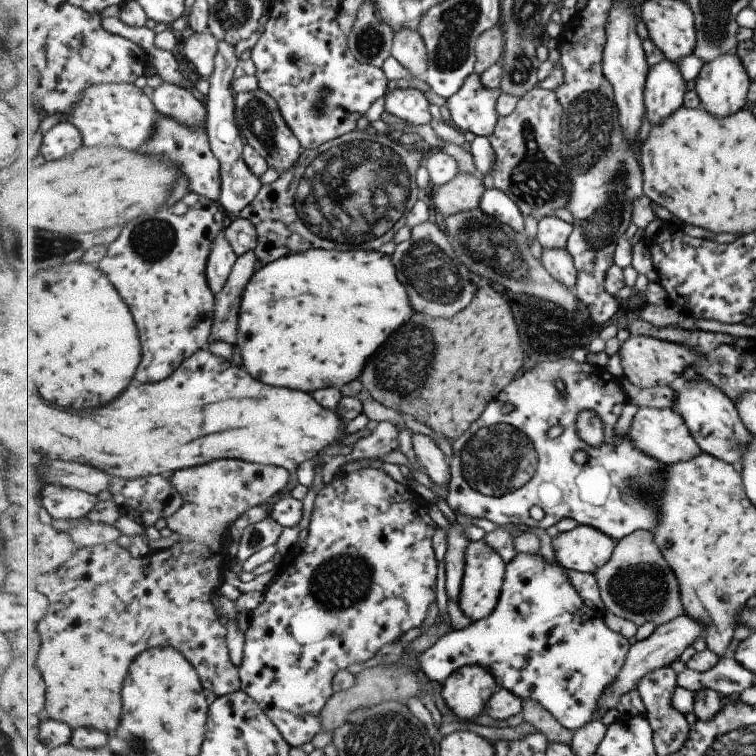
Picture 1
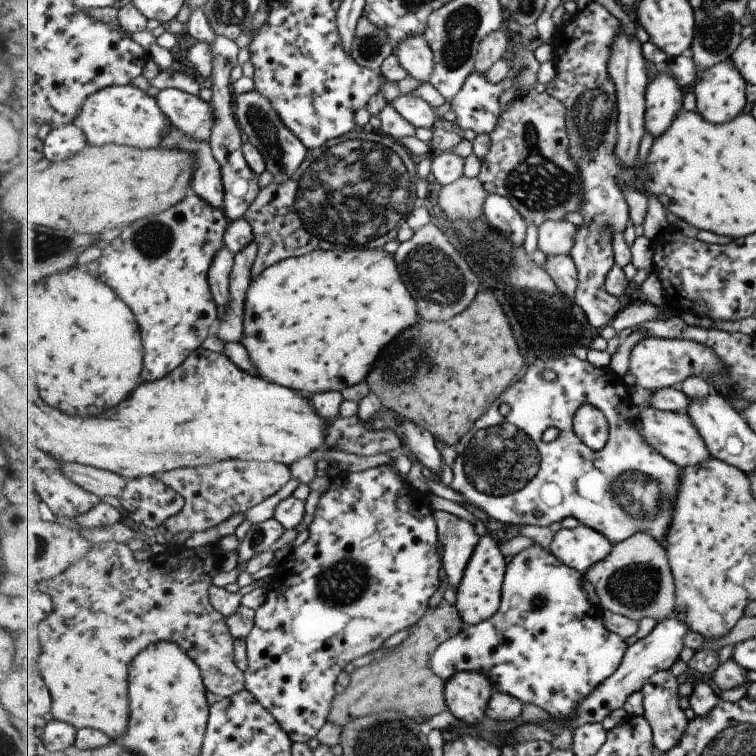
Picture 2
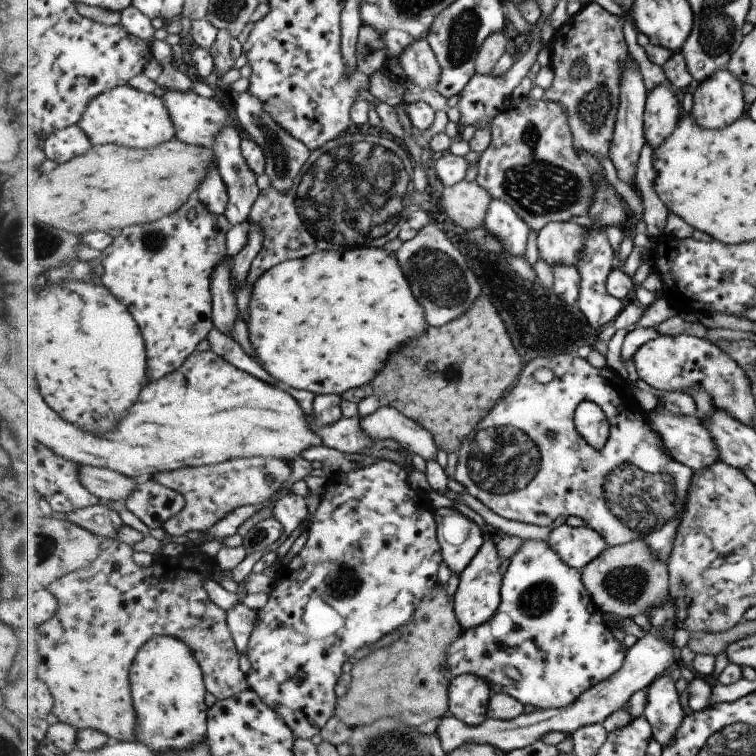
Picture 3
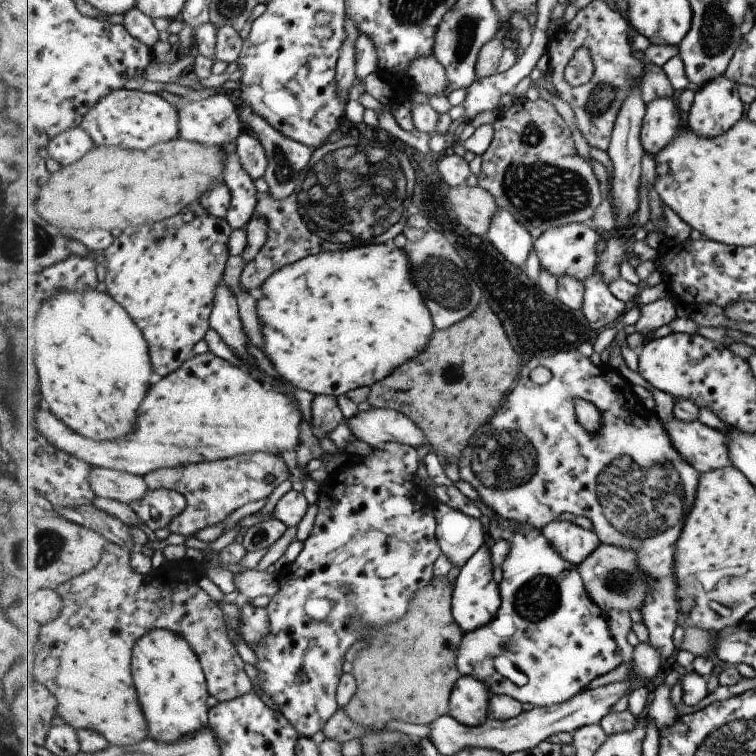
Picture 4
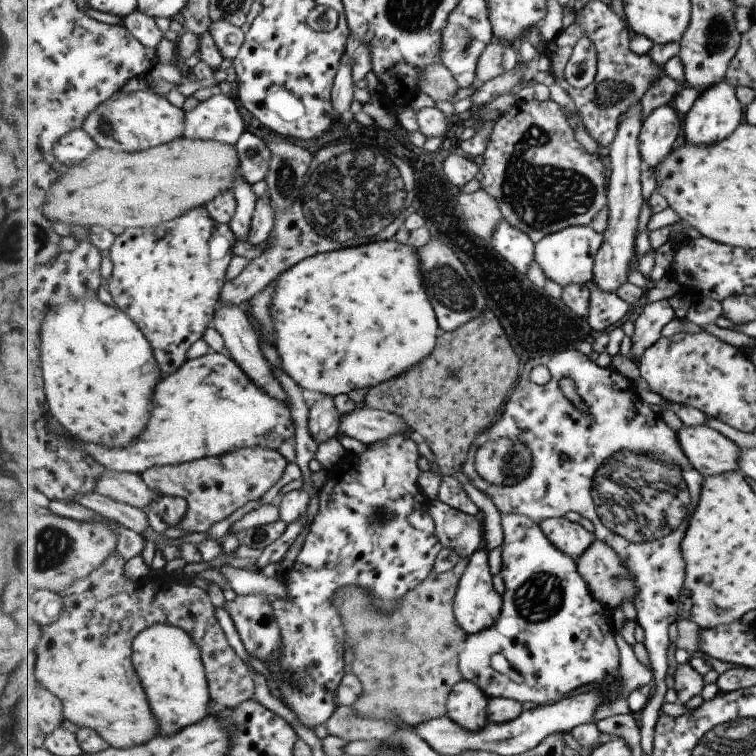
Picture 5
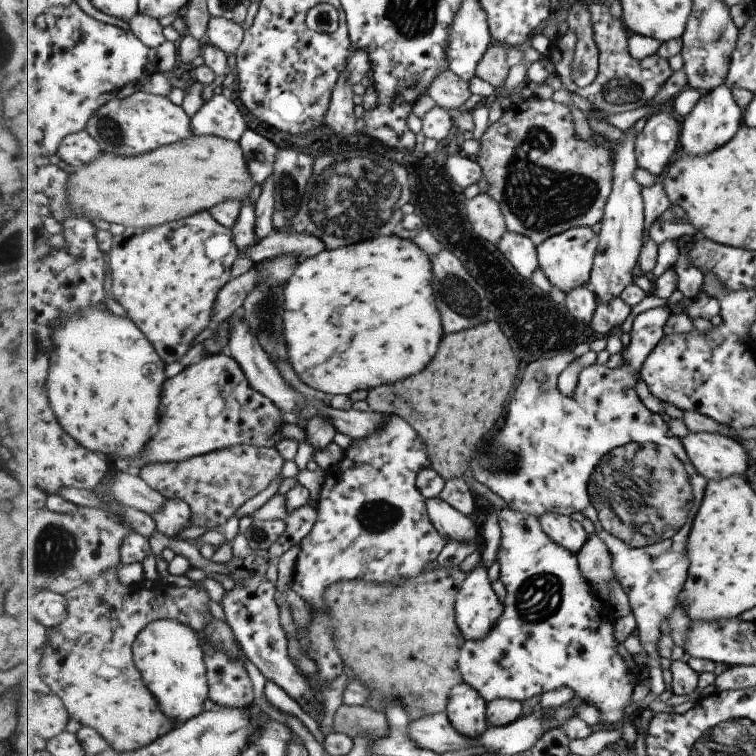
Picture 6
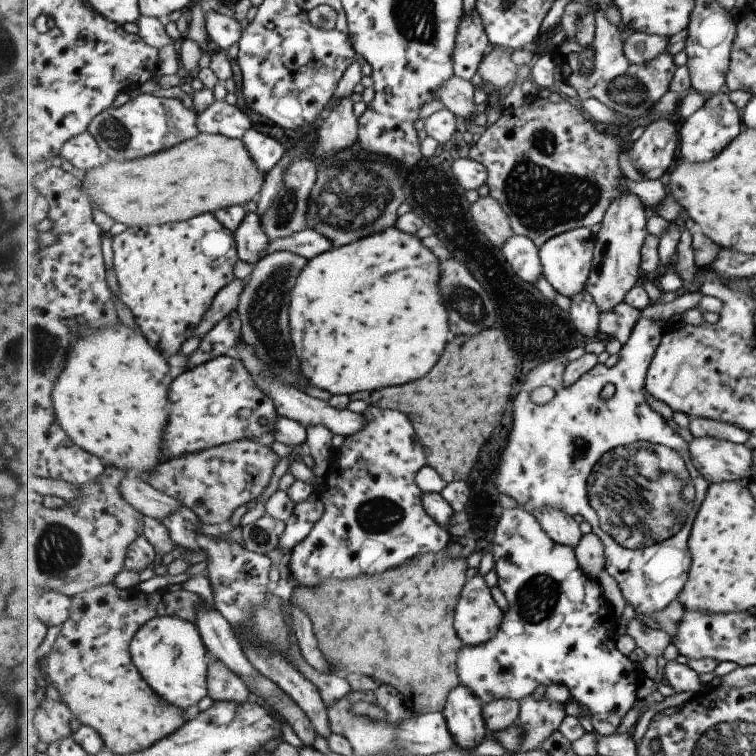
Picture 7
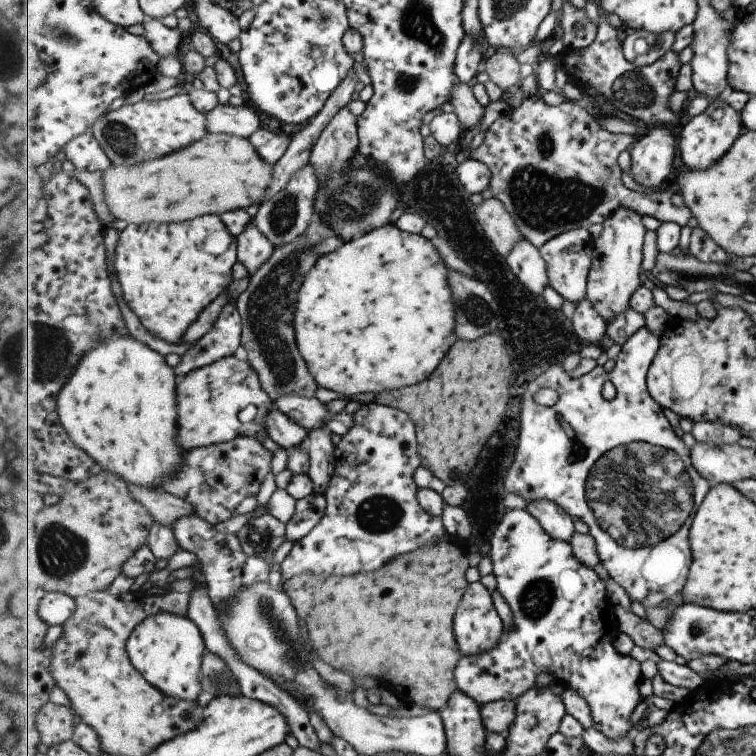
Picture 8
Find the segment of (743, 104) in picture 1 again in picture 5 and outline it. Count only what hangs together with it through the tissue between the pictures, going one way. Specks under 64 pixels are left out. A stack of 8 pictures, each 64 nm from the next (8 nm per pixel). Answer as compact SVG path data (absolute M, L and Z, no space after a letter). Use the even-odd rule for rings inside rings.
M725 79L715 86L701 90L699 100L695 102L692 111L685 115L685 140L689 141L689 144L695 144L695 146L719 144L723 140L727 140L729 136L733 136L737 127L745 122L746 111L744 105L737 98L736 87Z

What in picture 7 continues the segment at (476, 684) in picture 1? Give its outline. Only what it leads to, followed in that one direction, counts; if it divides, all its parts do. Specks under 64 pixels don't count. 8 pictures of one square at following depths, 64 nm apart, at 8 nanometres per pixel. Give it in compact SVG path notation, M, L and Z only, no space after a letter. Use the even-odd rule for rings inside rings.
M459 685L449 695L443 710L449 732L463 750L479 748L489 734L484 717L484 704L467 686Z

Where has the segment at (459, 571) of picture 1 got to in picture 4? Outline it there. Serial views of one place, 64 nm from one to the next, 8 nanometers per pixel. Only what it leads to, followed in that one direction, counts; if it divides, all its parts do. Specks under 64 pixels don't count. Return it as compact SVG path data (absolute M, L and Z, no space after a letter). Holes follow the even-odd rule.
M448 504L436 505L436 535L443 554L461 569L485 545L487 529L481 520L473 518Z

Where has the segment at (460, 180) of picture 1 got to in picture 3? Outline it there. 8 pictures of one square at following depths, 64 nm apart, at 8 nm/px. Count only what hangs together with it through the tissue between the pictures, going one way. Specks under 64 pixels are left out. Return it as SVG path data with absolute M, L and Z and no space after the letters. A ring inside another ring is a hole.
M467 179L446 186L441 200L444 212L468 231L484 226L489 204L493 202L492 193L478 181L469 182Z

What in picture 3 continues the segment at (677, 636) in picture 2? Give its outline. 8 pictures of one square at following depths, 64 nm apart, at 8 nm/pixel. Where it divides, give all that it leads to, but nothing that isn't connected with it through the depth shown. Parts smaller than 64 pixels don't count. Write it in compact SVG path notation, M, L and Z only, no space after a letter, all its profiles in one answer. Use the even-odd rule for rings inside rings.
M675 627L665 630L665 632L661 632L661 630L649 631L628 649L624 666L619 671L590 688L585 694L581 694L570 706L555 709L537 708L535 712L520 714L517 718L509 721L488 718L479 726L465 724L451 714L441 717L441 722L437 726L437 734L441 738L445 754L451 754L457 748L461 748L463 744L471 744L471 742L489 744L489 746L500 748L508 754L512 750L531 746L533 742L541 740L540 738L548 732L564 732L568 735L584 726L605 722L615 710L623 708L633 694L646 689L657 677L668 674L679 663L679 649L675 647L677 629Z

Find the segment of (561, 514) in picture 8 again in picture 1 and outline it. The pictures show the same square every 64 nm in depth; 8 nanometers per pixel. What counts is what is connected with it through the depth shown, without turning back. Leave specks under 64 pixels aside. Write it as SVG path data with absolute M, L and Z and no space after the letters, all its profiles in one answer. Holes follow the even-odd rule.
M589 525L558 533L553 548L558 562L569 570L595 574L615 552L617 540Z

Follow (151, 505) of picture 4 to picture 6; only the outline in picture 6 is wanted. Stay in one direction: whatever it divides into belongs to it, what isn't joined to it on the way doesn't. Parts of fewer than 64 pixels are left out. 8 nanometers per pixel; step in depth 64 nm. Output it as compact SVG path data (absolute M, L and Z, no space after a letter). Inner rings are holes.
M169 499L165 508L159 510L159 514L153 514L153 520L157 522L157 530L174 539L179 538L178 533L181 530L192 525L191 518L193 518L191 506L183 500Z

